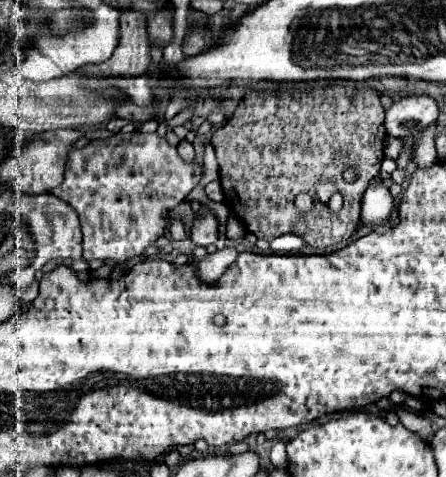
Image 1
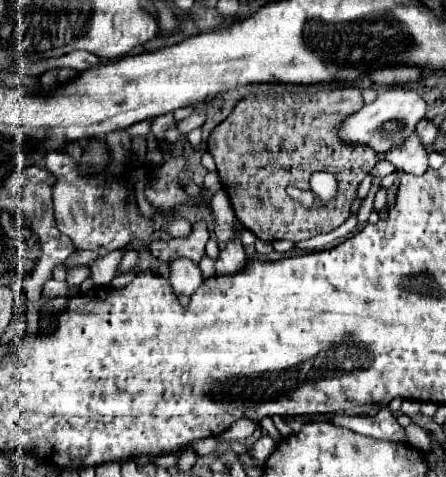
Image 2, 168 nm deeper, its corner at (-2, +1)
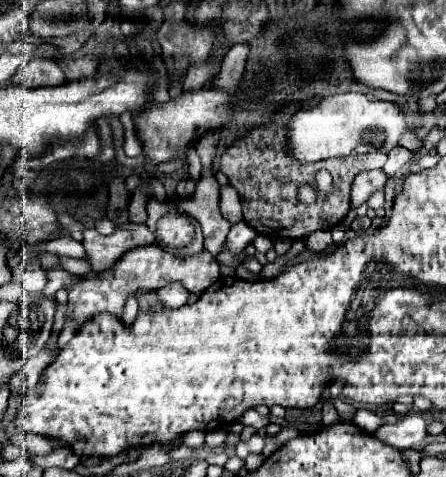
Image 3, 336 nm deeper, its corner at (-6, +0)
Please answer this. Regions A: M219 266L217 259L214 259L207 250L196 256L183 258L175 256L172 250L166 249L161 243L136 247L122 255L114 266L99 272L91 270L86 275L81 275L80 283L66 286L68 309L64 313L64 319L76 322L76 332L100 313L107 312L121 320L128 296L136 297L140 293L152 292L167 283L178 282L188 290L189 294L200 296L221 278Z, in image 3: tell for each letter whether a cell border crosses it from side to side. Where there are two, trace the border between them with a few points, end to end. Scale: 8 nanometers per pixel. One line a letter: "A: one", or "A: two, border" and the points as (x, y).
A: one

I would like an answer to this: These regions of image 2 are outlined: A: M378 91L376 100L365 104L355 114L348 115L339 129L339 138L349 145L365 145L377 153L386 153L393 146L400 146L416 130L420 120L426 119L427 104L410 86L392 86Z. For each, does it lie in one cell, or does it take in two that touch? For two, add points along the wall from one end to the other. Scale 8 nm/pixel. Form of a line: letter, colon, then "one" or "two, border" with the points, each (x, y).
A: one

